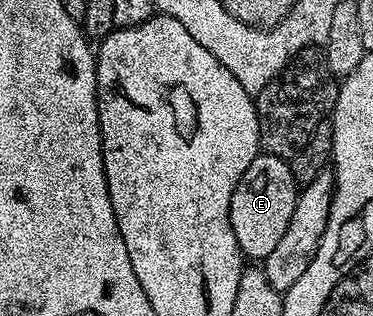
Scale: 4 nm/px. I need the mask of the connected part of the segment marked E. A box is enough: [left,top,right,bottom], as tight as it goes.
[229,153,299,261]

